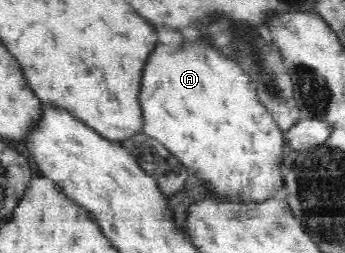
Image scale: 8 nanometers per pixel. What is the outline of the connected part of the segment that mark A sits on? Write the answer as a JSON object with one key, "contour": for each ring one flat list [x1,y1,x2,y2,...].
{"contour":[[193,41,169,45,157,43,142,74,139,97,142,132,163,144,190,175,209,185,213,193,253,202,279,197,284,187,282,153,285,141,277,122,266,109,266,100,263,99,261,105,257,93,262,95,245,71,233,59,225,59,215,49]]}

